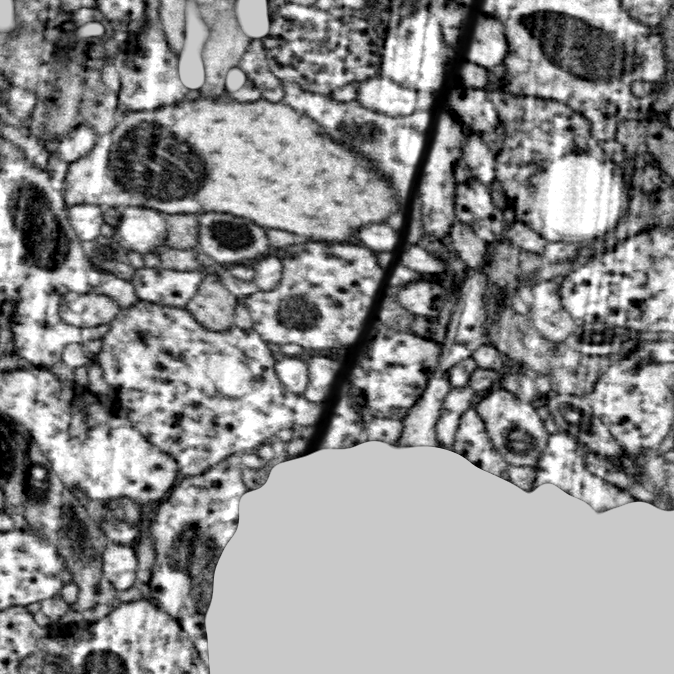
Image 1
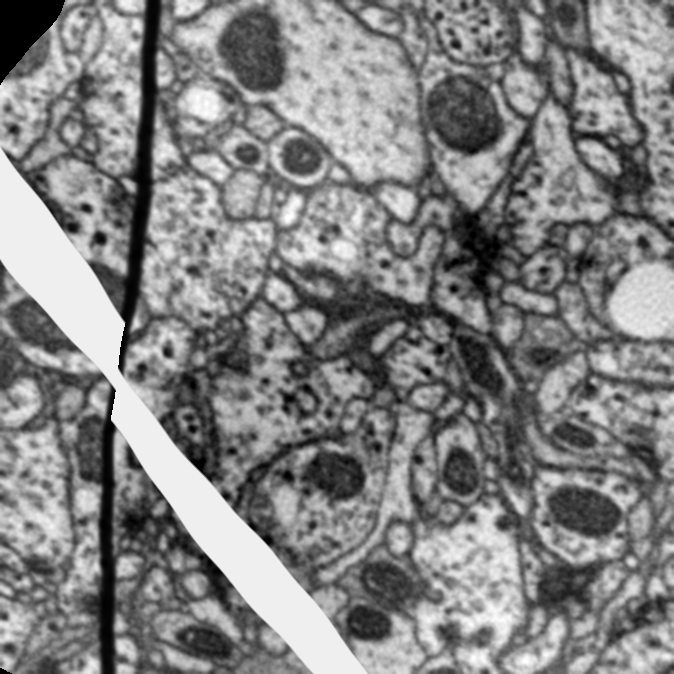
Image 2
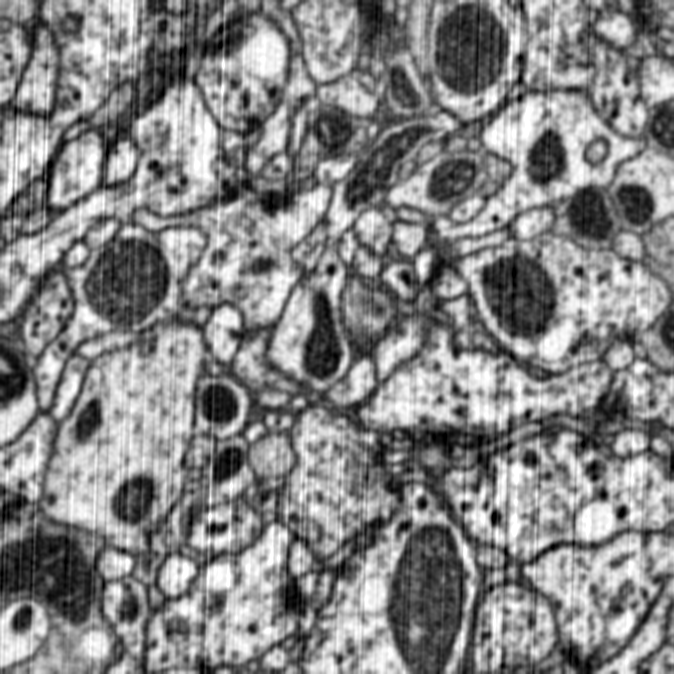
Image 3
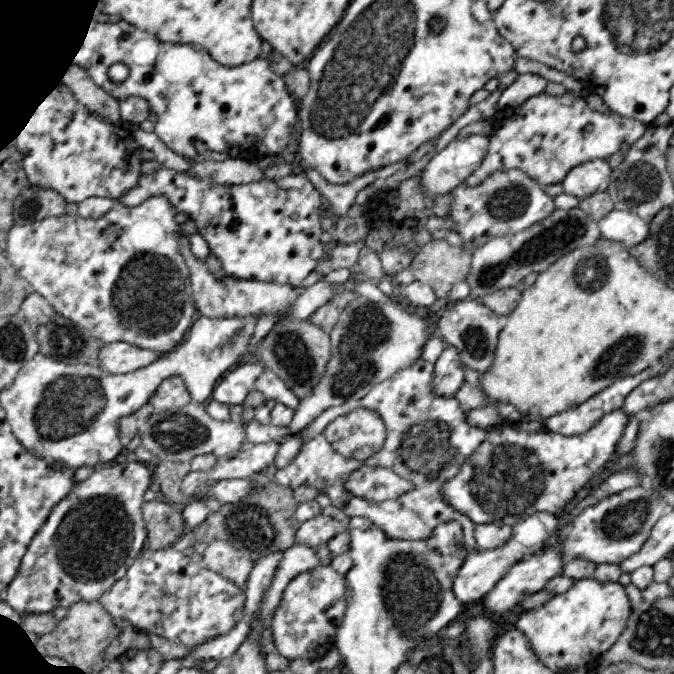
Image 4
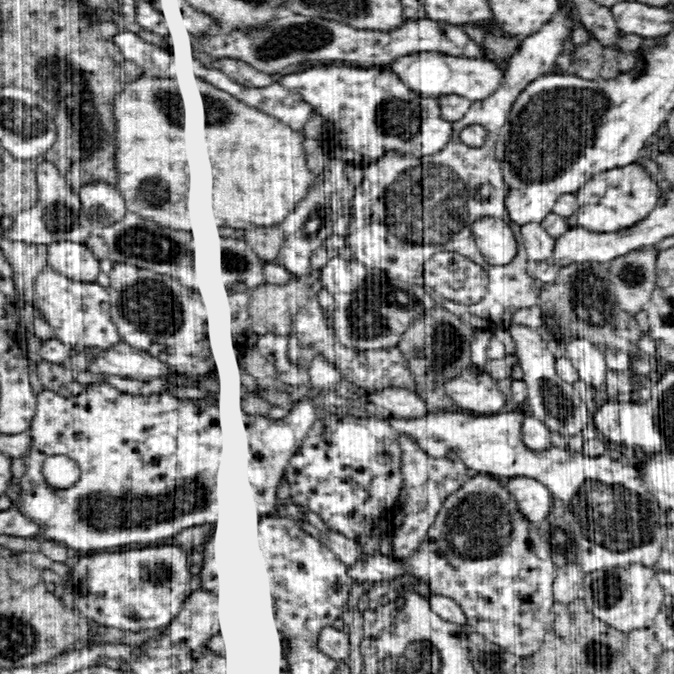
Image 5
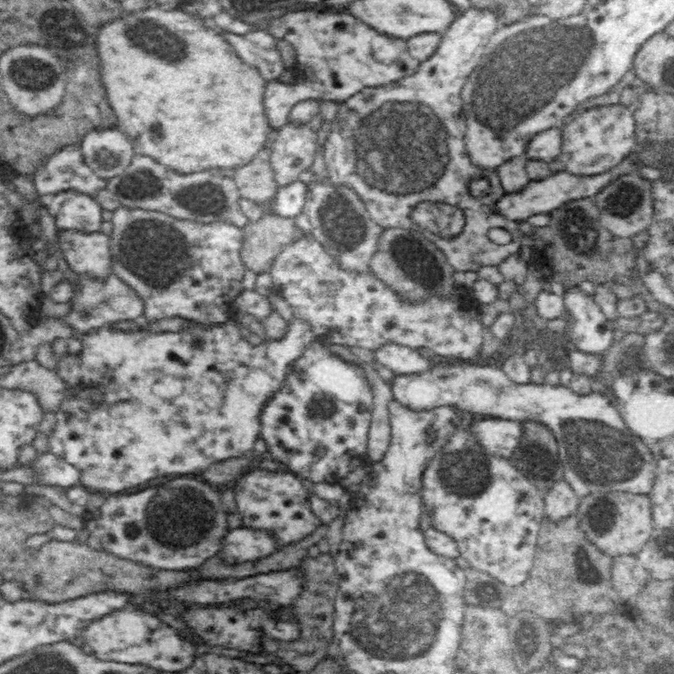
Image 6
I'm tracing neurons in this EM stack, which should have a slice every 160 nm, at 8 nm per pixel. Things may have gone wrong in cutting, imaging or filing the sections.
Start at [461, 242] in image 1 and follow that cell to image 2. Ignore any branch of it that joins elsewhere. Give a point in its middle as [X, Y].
[508, 320]

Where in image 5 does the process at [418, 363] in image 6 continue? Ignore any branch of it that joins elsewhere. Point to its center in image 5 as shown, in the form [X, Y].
[399, 401]

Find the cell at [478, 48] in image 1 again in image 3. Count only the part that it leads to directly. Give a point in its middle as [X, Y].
[76, 173]

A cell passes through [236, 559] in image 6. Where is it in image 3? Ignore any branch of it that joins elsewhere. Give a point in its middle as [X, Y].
[600, 593]

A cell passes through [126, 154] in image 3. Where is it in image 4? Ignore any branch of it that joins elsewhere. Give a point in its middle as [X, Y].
[479, 572]

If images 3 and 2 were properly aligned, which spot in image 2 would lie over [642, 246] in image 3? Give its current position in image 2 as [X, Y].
[341, 613]

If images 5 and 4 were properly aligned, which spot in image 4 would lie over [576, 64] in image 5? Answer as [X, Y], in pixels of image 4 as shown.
[443, 655]

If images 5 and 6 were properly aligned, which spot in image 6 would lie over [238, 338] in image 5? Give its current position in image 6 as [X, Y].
[223, 280]

